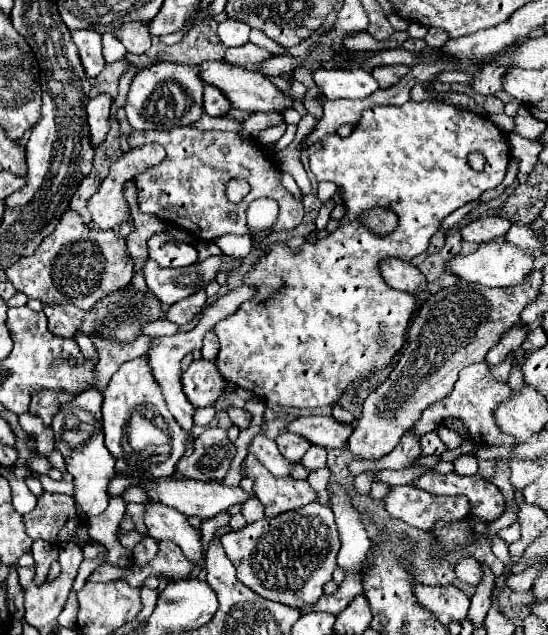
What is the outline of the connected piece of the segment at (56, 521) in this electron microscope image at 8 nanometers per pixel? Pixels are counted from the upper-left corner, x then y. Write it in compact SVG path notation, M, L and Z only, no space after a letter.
M44 491L38 497L36 509L24 515L26 535L30 539L42 539L52 545L68 541L76 543L76 533L82 527L80 517L70 495Z

